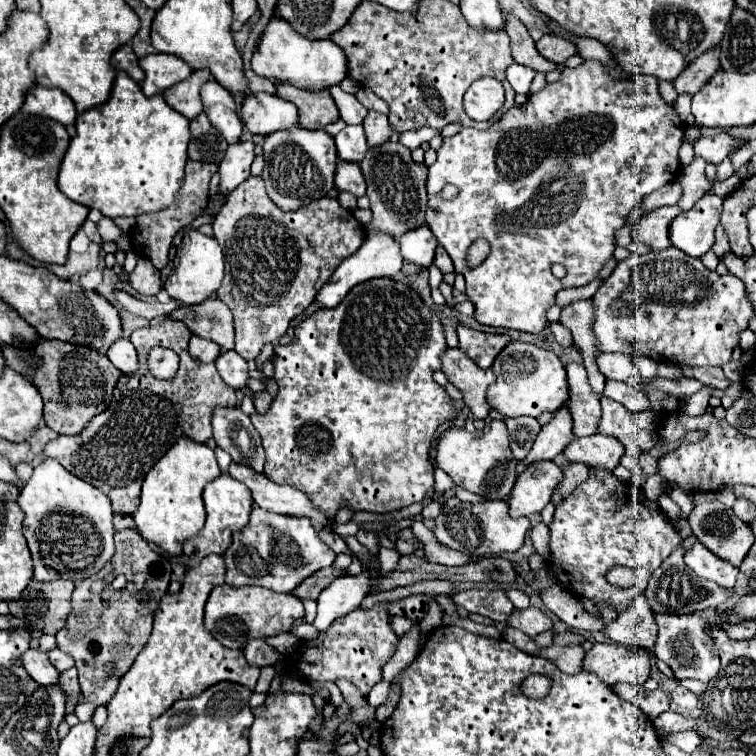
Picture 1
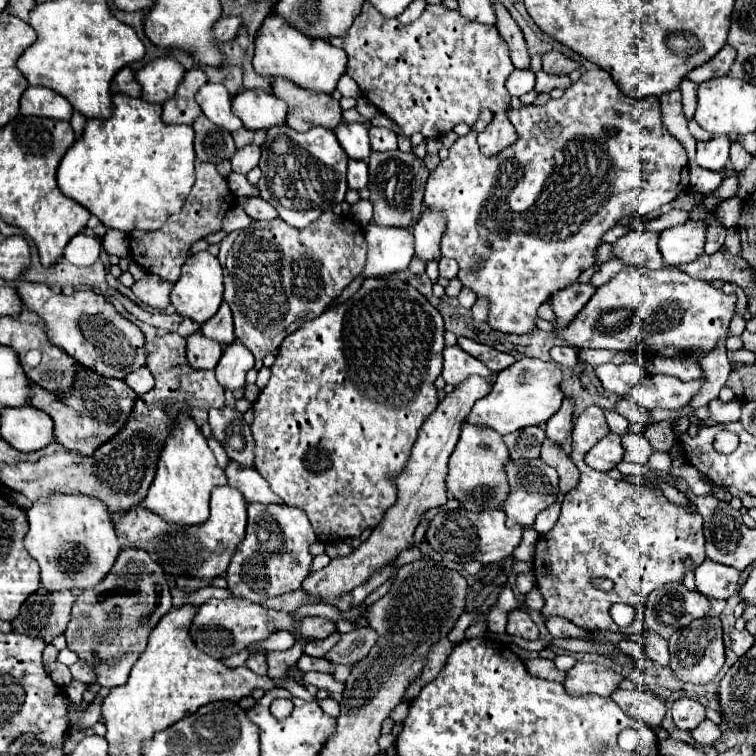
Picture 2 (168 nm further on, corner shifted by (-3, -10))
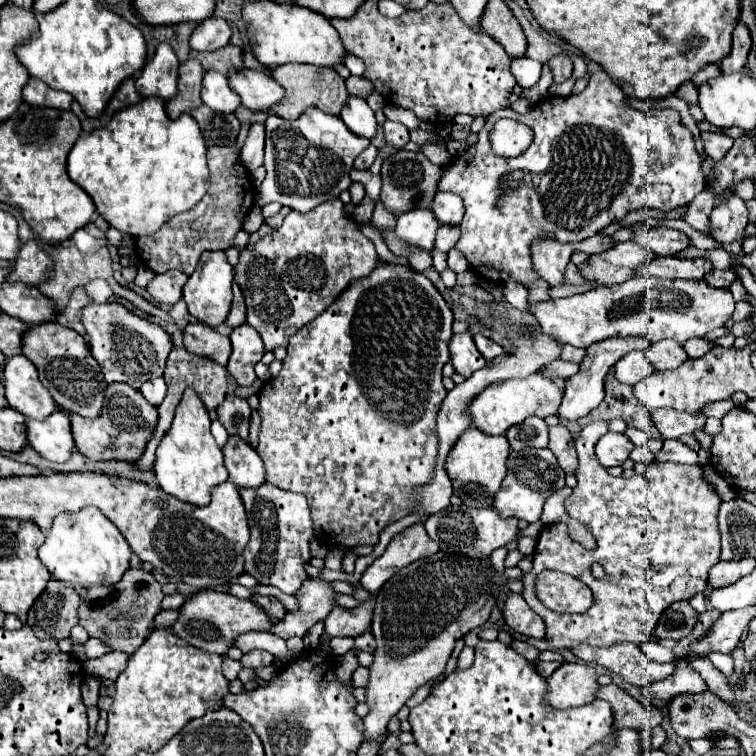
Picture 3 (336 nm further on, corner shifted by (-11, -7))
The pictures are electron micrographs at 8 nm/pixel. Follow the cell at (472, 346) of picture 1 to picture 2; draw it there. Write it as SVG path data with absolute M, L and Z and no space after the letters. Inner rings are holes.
M458 338L458 346L464 352L468 352L470 356L478 358L480 362L484 362L492 374L498 374L500 370L504 370L504 368L508 368L508 366L512 366L516 362L514 356L504 354L504 352L498 352L498 350L494 350L490 346L478 344L478 342L470 340L470 338Z

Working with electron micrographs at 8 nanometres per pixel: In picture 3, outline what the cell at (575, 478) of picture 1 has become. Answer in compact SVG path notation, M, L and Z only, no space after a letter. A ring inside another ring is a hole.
M562 423L550 427L550 445L548 445L548 449L556 455L558 465L562 467L562 471L566 475L576 473L578 457L576 457L576 449L574 449L574 439Z

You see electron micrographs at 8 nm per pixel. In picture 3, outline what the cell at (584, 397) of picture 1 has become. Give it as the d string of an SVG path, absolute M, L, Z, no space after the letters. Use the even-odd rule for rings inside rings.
M596 419L588 423L580 437L576 439L576 451L578 451L578 471L576 479L578 485L574 487L572 495L566 499L566 511L572 519L578 519L582 525L590 527L590 533L596 539L596 549L586 549L568 535L566 523L546 525L538 537L536 553L534 553L534 567L532 571L524 573L524 593L522 597L526 603L536 611L544 623L546 623L546 639L552 641L556 649L570 649L576 643L588 643L588 645L612 645L612 643L644 643L652 637L652 631L656 629L656 623L660 619L660 613L674 601L680 599L692 599L696 593L706 591L708 587L708 571L712 565L720 561L720 533L718 533L718 507L720 499L714 493L714 487L708 485L702 479L700 465L678 465L678 463L652 463L642 475L634 475L632 479L624 477L612 477L596 459L594 445L596 441L610 431L610 423L604 419ZM592 563L600 563L608 577L604 581L598 581L592 577L590 567ZM553 570L569 574L580 581L584 581L592 593L594 603L586 613L570 615L570 613L556 613L542 605L542 601L534 595L532 583L542 571Z

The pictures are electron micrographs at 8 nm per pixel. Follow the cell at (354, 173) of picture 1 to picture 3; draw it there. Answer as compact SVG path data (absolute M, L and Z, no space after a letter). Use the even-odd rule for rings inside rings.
M370 145L368 149L364 149L364 151L356 157L356 161L354 161L354 169L360 169L360 171L370 169L370 165L372 165L374 159L376 159L376 155L378 155L378 149L376 149L374 145Z

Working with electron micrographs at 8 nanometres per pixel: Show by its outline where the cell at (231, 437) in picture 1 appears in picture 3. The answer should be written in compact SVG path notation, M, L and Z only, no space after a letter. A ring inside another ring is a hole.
M228 395L216 411L218 411L218 421L224 425L228 435L236 435L246 443L250 441L248 439L250 407L248 407L246 399L240 399L236 395Z

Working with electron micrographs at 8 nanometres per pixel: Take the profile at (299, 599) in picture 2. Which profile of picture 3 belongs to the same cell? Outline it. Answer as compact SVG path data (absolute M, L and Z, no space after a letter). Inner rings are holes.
M252 597L252 601L256 601L258 605L262 605L278 621L284 619L284 615L286 615L286 607L276 597Z

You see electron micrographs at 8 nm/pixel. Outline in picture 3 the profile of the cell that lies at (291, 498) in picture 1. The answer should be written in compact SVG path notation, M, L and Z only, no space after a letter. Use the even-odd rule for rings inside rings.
M230 437L222 449L230 481L240 489L256 489L266 481L260 455L242 439Z

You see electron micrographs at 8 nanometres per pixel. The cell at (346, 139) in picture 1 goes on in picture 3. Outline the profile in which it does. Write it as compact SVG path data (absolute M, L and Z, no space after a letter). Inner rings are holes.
M350 97L346 107L340 113L340 119L346 123L346 127L364 139L372 139L376 135L376 119L374 119L374 111L368 107L368 103L360 97Z

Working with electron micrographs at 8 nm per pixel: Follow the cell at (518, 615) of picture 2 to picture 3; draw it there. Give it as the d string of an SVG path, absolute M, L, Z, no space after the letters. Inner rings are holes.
M518 593L508 595L508 599L504 603L504 609L502 609L502 615L504 615L506 625L520 635L544 637L544 633L546 633L544 621L528 607L524 597L518 595Z

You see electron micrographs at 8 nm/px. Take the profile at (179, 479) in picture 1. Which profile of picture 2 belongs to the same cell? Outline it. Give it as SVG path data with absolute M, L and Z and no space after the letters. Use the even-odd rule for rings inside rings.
M180 414L176 426L164 442L160 452L160 462L156 468L156 478L148 490L144 506L148 510L156 510L162 518L180 524L202 524L208 518L208 500L214 486L224 486L228 480L224 470L218 466L212 450L206 444L204 434L192 422L188 414Z

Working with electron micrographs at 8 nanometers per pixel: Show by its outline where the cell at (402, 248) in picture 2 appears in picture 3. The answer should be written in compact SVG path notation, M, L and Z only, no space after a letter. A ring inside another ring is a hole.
M416 209L408 211L398 217L396 223L396 239L400 239L406 245L418 245L424 249L434 247L434 233L438 229L438 221L434 219L430 209Z

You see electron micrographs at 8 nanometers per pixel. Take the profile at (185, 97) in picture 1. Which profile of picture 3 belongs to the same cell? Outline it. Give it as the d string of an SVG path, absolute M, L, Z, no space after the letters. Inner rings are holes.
M190 59L180 63L180 79L178 79L178 93L166 103L166 113L170 119L178 119L184 113L190 113L192 109L202 105L200 89L202 89L202 77L204 67L198 59Z

